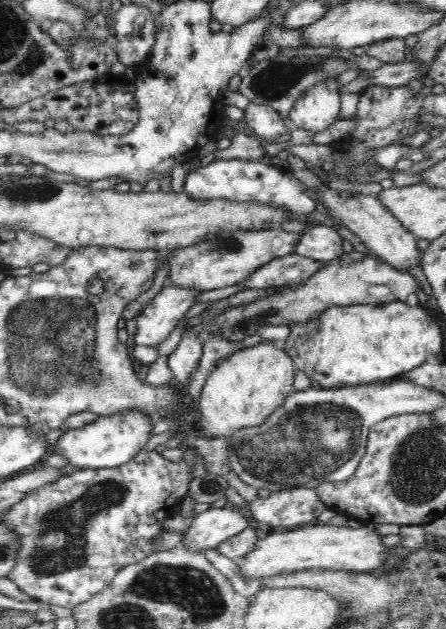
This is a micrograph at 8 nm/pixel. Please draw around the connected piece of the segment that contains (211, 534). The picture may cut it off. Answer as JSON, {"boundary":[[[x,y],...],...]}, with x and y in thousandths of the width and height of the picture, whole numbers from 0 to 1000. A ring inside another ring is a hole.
{"boundary":[[[520,803],[475,804],[462,814],[442,817],[428,836],[401,863],[419,874],[455,879],[455,874],[484,873],[511,855],[536,849],[570,835],[563,820]]]}

